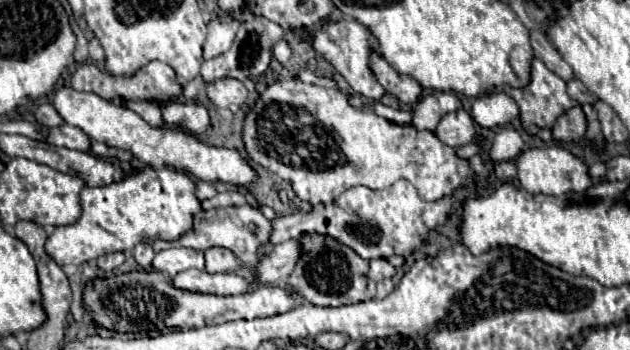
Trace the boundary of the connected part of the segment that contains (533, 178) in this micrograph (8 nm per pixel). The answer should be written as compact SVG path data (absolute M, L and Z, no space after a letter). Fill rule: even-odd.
M551 145L541 149L529 149L517 157L517 177L523 189L529 193L545 193L545 195L563 195L569 191L583 191L593 185L589 175L589 167L583 159L575 157L567 147Z

